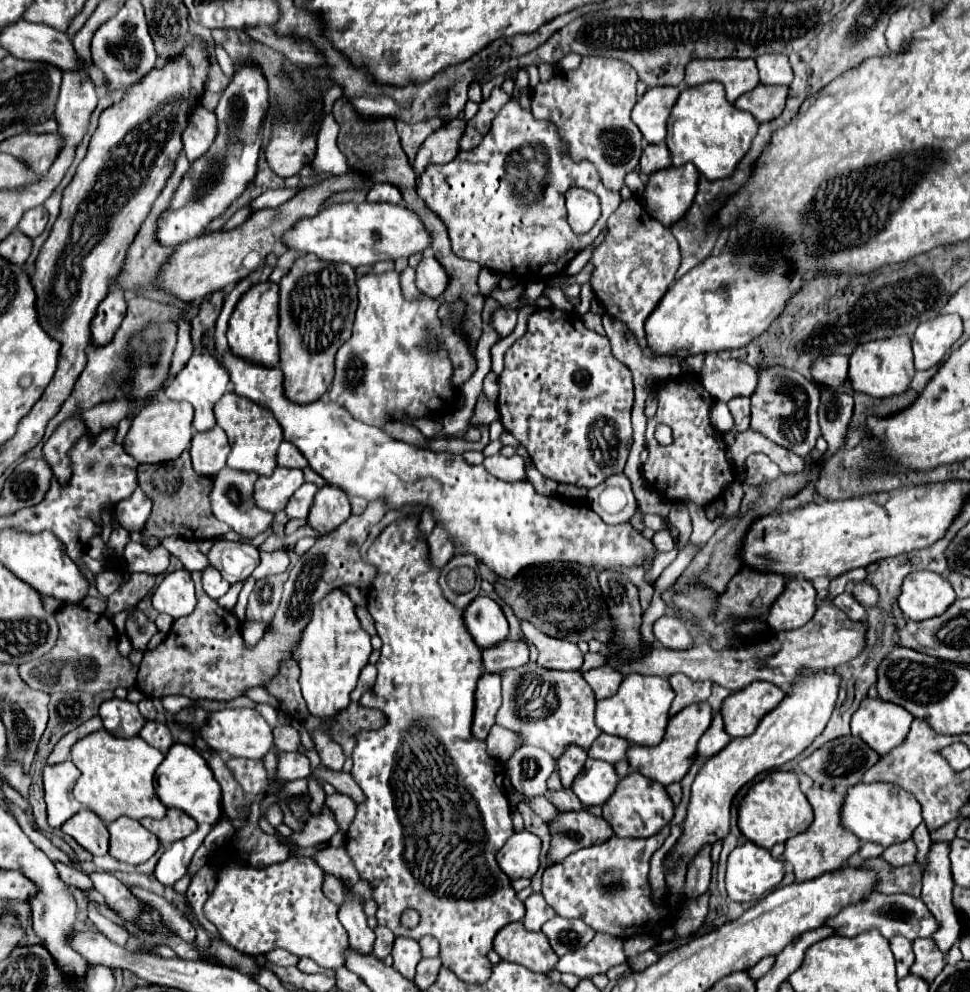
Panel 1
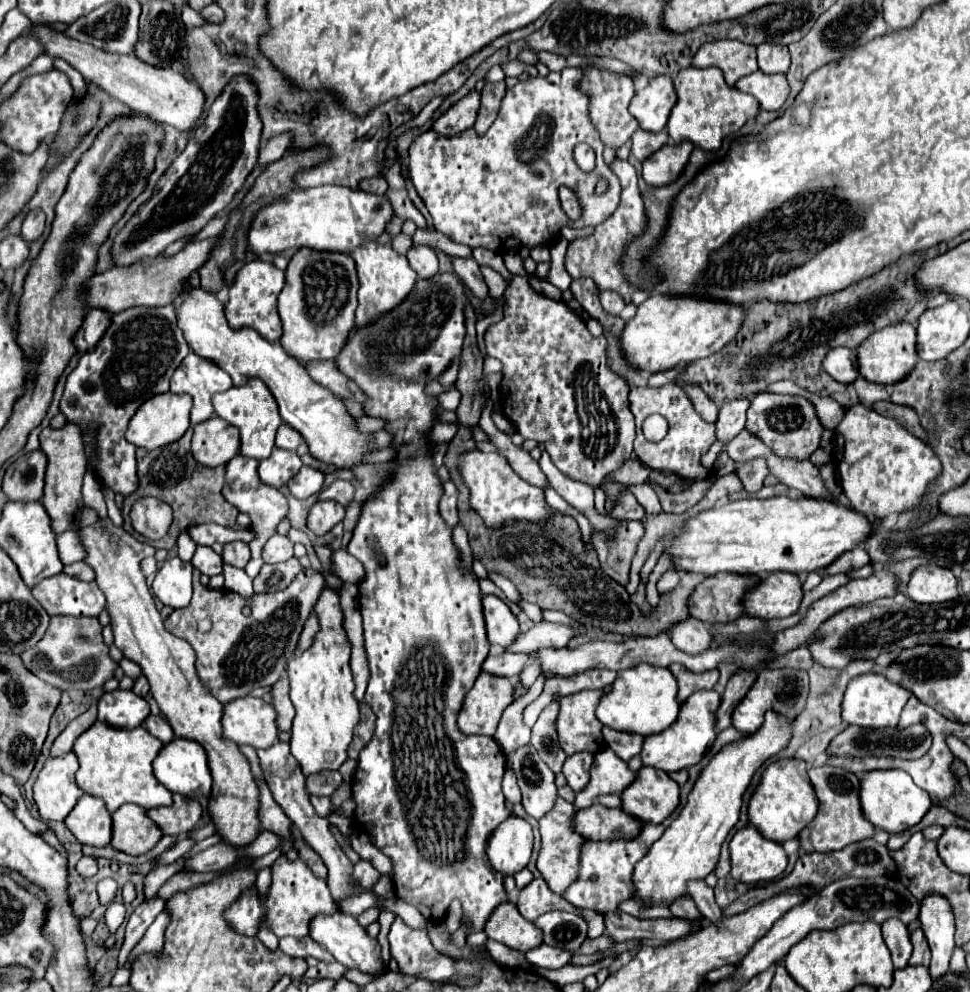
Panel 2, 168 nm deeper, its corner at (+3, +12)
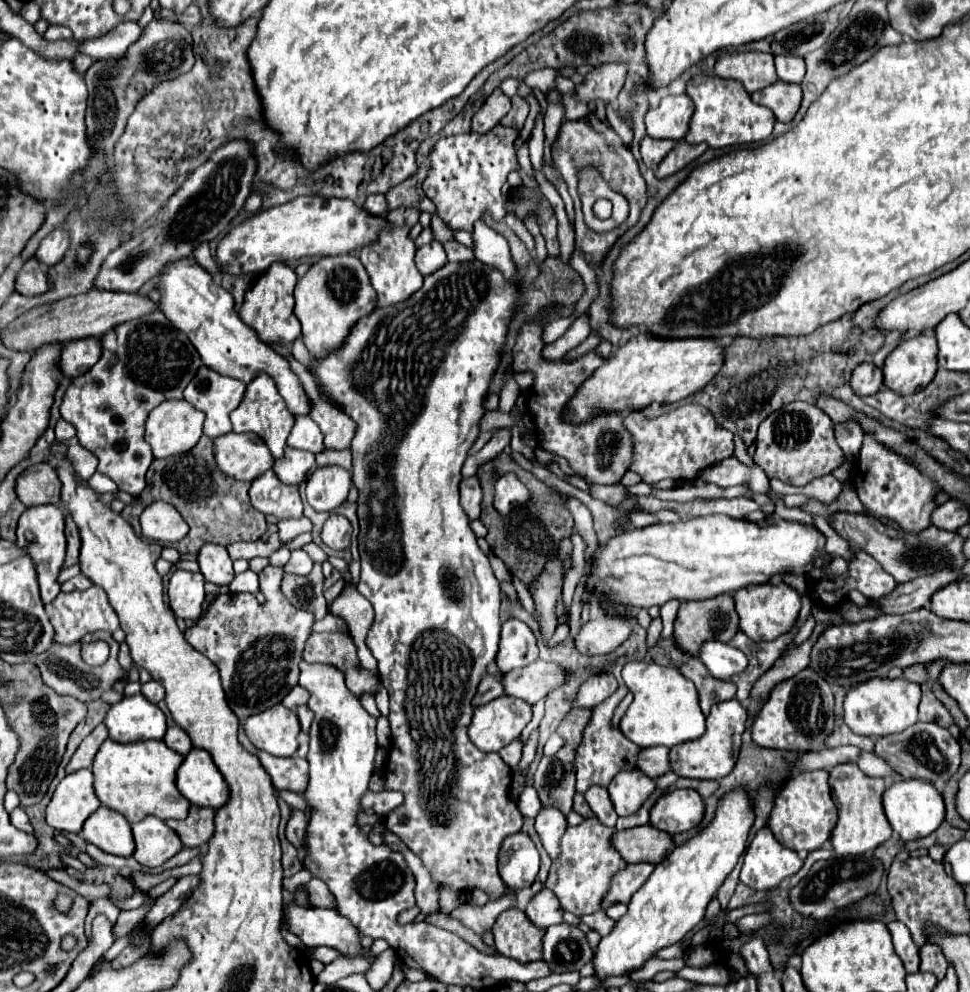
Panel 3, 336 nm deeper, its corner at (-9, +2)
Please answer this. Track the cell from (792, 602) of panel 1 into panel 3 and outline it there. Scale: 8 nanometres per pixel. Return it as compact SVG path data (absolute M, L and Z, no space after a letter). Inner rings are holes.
M784 581L780 583L764 583L758 587L746 587L742 591L734 591L734 601L736 601L736 611L740 615L740 629L756 641L772 641L786 631L794 627L798 621L798 613L802 607L802 597L800 593L786 585Z

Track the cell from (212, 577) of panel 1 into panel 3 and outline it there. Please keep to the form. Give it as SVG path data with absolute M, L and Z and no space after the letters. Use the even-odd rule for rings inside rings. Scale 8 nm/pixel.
M206 543L198 553L198 563L200 563L200 571L206 577L206 581L216 583L216 585L232 583L234 571L232 571L232 559L226 547Z

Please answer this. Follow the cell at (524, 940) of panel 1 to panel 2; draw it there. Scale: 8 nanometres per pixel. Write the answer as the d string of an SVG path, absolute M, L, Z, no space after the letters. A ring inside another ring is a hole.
M510 901L498 905L498 909L488 917L484 931L490 939L496 939L520 953L526 953L542 943L542 931L534 923L526 921Z

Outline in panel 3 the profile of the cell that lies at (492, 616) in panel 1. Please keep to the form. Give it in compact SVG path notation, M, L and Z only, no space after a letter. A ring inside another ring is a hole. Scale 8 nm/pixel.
M508 619L502 625L502 637L500 637L500 651L496 665L502 673L526 667L538 659L538 647L536 637L532 629L520 621L520 619Z

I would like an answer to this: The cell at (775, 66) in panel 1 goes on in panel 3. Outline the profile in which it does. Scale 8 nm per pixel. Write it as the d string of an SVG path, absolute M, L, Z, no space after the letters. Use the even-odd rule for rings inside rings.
M776 55L776 73L780 81L800 83L804 77L804 59L794 55Z

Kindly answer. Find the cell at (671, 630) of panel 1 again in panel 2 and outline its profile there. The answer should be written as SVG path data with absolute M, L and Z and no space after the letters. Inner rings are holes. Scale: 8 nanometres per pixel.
M688 617L686 621L672 627L670 639L684 653L700 653L702 649L710 649L710 645L714 643L714 637L712 637L708 625L704 625L698 619L692 619L692 617Z

